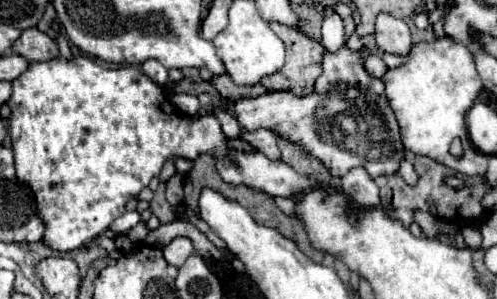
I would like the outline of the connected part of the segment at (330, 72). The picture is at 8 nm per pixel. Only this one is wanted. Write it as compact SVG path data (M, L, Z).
M345 45L337 53L325 53L323 73L315 93L297 97L289 91L269 91L255 99L235 103L237 123L245 131L269 129L275 135L297 143L307 155L319 159L333 177L343 177L353 167L363 167L371 177L395 173L403 157L399 125L385 99L381 79L365 71L365 49L351 53Z

